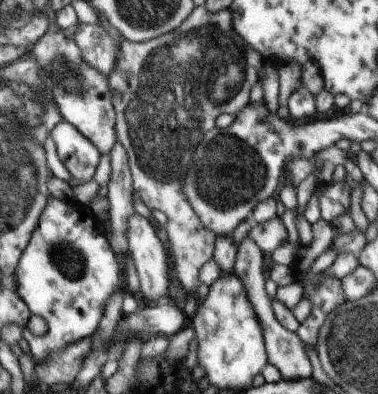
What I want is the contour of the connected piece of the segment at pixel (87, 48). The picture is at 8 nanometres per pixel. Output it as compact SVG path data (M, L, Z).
M100 23L77 24L74 40L82 50L86 62L102 76L110 77L117 67L122 38L113 30L106 30Z

